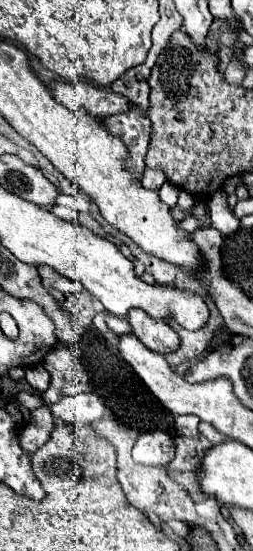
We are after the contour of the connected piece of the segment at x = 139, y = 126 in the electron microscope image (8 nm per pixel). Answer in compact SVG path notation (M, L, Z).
M132 105L128 113L106 117L104 123L110 133L122 137L122 141L126 143L130 151L130 161L126 161L128 169L134 175L142 177L144 157L146 157L148 139L150 139L150 119L136 105Z

